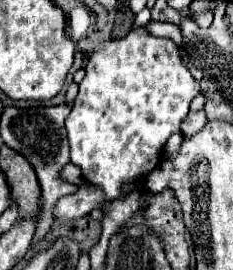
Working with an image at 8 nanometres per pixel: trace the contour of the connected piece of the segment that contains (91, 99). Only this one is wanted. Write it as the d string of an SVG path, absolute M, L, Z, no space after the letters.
M135 28L121 40L97 44L87 52L85 78L79 84L79 94L65 120L71 162L81 168L85 182L101 188L107 200L121 198L129 182L145 180L147 174L161 164L161 152L167 140L181 132L181 122L189 114L189 104L199 94L201 86L185 68L179 46L171 38L159 38L145 28Z

